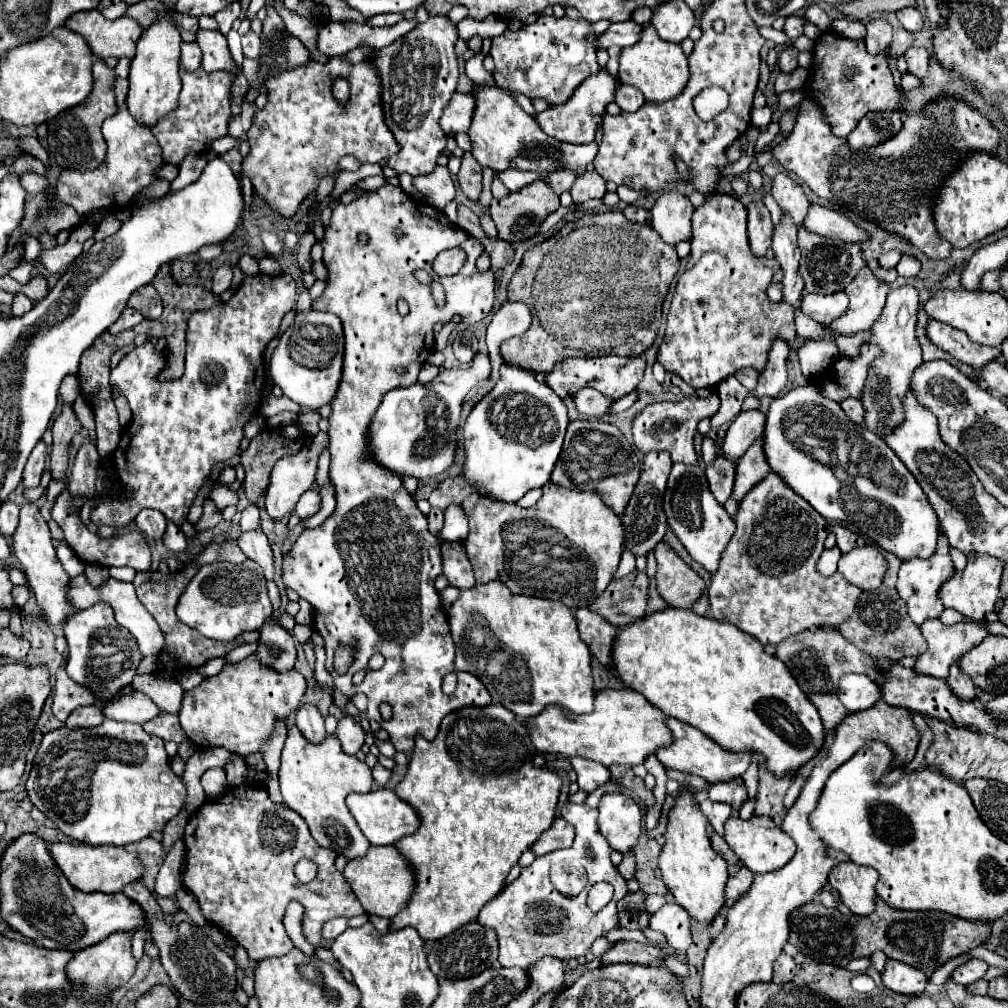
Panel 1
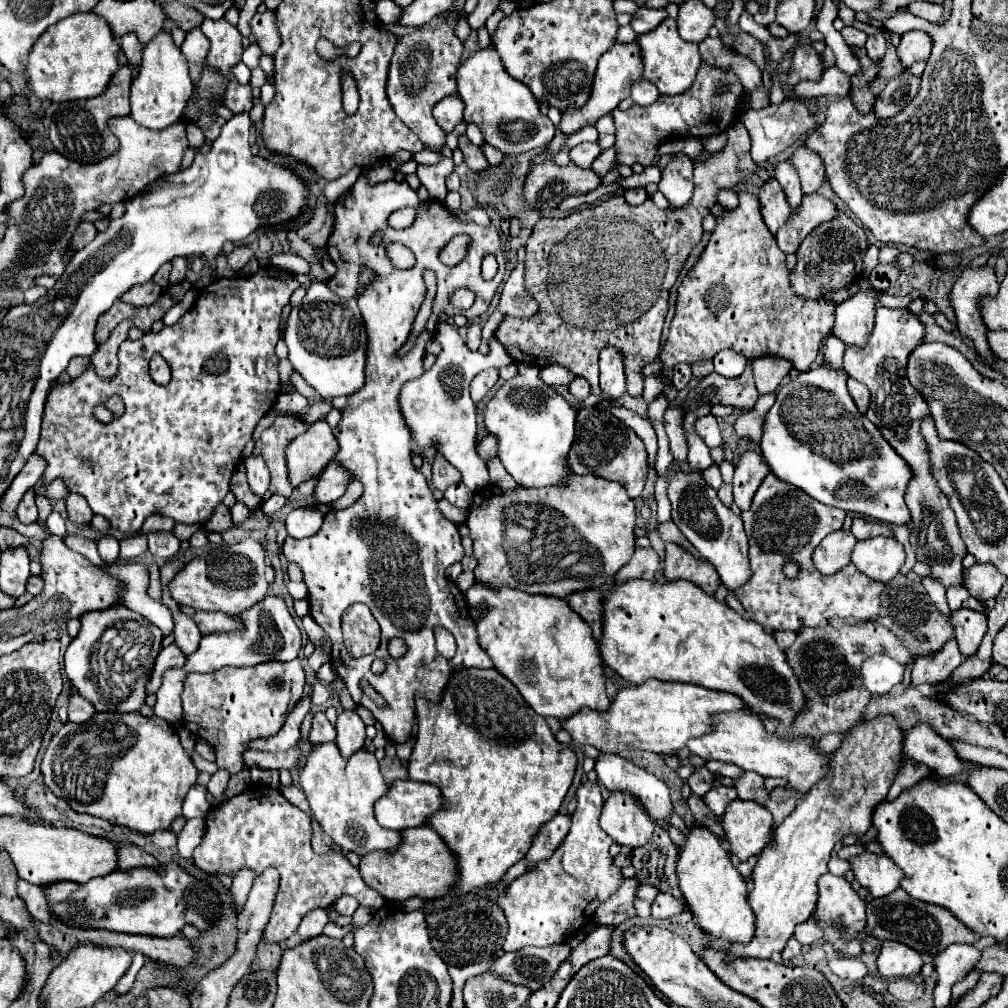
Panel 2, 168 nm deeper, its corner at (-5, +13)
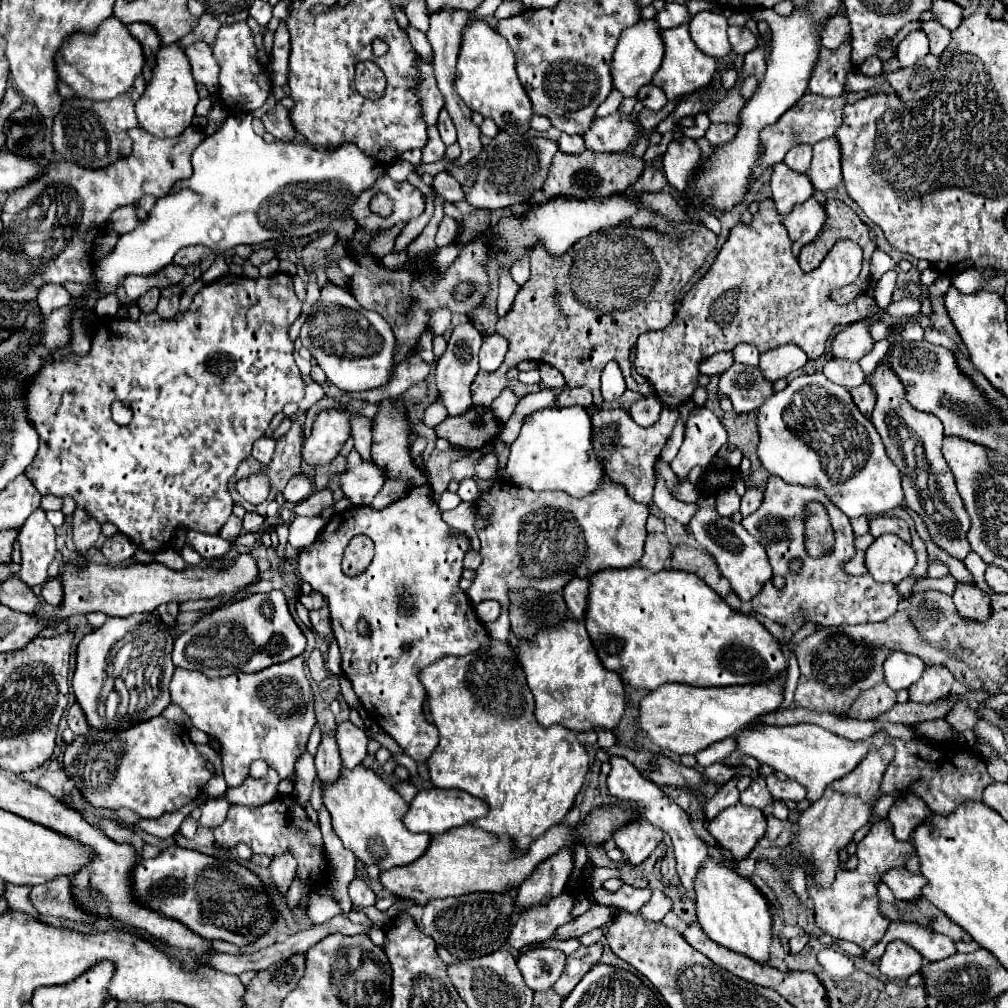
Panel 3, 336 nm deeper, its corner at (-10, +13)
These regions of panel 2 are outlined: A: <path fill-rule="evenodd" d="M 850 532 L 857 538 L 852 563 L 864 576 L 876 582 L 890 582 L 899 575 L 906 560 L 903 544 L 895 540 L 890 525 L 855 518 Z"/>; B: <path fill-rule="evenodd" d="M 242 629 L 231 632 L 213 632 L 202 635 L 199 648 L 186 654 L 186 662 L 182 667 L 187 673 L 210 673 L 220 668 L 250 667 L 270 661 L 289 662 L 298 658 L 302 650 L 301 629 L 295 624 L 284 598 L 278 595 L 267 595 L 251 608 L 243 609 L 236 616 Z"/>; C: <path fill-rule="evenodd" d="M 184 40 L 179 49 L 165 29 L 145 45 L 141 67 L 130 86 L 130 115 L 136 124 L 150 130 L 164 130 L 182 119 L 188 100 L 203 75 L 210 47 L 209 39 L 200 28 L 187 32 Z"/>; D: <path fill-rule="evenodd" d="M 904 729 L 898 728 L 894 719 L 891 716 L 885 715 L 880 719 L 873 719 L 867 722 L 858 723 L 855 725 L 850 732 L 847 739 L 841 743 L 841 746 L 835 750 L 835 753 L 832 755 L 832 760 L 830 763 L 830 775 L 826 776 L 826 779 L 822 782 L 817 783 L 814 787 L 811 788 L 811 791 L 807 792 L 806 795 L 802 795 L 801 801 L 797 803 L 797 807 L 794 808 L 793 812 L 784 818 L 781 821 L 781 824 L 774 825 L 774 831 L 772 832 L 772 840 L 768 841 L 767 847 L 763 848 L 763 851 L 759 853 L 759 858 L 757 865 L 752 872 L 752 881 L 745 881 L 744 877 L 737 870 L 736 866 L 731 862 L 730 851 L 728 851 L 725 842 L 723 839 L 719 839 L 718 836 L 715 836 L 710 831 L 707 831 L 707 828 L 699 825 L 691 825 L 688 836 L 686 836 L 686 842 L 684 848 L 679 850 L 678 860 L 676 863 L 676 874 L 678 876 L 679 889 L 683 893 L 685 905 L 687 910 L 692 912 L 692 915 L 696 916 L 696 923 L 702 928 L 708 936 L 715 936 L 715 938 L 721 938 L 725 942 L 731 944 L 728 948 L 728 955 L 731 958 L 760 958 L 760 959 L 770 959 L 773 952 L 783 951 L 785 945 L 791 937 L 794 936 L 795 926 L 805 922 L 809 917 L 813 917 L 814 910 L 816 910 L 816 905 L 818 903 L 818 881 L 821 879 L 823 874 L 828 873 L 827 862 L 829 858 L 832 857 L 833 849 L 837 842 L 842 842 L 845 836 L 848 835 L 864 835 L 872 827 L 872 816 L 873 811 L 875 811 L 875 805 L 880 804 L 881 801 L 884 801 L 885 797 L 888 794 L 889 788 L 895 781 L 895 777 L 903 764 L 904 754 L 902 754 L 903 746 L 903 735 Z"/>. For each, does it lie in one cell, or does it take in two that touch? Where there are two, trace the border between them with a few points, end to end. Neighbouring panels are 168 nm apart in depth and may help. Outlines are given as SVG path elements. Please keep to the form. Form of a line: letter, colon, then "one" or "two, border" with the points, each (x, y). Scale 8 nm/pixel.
A: two, border (893, 537), (880, 534), (858, 541)
B: one
C: two, border (180, 49), (187, 62), (190, 80), (195, 85)
D: two, border (750, 882), (747, 903), (755, 916), (754, 935), (745, 942), (731, 944)

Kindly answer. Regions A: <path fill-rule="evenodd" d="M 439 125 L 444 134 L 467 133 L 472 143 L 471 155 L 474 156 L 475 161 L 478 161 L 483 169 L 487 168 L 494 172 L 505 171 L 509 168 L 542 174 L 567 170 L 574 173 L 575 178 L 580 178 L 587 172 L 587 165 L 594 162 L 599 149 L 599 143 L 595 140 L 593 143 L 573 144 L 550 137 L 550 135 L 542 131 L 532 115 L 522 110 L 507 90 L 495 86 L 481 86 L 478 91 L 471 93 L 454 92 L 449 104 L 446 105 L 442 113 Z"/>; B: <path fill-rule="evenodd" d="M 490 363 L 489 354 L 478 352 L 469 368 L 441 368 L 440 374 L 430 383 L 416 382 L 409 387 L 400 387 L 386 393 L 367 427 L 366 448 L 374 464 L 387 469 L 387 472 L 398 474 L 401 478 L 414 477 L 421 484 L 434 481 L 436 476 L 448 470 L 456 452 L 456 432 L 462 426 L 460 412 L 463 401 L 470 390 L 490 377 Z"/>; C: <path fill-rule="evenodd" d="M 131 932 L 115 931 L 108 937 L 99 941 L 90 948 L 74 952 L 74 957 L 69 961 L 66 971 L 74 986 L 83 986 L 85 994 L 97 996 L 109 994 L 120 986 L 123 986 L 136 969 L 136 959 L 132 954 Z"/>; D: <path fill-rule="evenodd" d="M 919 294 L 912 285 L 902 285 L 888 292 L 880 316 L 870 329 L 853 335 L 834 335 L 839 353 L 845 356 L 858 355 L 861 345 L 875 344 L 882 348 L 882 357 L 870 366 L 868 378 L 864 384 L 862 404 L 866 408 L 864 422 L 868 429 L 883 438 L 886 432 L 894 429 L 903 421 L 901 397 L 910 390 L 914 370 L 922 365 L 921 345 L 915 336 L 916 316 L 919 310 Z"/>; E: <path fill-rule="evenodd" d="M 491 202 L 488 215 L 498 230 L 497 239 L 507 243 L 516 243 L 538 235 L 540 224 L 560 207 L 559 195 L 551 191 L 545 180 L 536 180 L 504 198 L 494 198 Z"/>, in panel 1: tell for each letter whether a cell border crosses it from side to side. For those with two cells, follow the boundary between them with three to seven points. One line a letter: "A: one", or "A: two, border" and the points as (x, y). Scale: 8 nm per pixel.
A: two, border (473, 92), (475, 107), (467, 132)
B: one
C: one
D: one
E: one

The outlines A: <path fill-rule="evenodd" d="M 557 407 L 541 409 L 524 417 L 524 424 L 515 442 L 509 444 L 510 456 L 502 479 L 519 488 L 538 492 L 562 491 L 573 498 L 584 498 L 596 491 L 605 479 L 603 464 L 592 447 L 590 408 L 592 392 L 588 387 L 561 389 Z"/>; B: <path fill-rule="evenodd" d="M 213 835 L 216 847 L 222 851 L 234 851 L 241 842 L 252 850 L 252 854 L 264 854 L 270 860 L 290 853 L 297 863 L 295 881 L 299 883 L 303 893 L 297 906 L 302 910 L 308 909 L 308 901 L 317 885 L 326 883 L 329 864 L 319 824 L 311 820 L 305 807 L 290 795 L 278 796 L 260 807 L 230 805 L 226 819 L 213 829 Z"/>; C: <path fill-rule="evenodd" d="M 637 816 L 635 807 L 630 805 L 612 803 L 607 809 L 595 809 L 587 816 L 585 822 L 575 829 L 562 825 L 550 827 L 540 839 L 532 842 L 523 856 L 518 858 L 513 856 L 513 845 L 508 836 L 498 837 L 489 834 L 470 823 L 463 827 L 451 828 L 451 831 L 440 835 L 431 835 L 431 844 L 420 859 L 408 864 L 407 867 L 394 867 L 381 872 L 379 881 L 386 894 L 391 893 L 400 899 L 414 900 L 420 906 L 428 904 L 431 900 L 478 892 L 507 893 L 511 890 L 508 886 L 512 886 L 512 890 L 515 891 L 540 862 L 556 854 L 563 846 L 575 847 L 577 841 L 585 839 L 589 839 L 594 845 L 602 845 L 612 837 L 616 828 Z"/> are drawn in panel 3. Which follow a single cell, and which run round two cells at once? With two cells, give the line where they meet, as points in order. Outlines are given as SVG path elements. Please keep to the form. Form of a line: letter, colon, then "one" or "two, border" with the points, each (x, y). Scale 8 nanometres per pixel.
A: two, border (557, 407), (576, 404), (582, 405), (587, 409)
B: one
C: one

